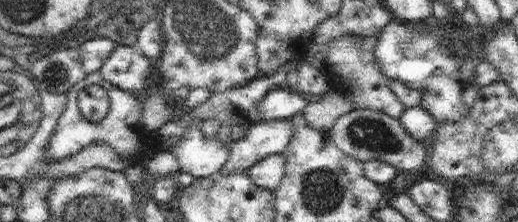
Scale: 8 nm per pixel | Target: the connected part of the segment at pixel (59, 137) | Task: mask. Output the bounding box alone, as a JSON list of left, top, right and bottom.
[45,71,146,168]

